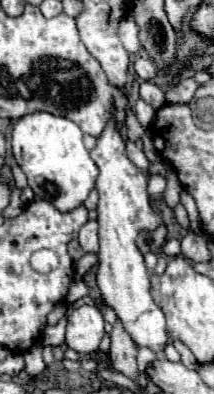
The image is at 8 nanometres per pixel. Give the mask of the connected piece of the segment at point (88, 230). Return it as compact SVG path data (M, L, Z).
M89 220L81 232L79 232L79 244L83 248L83 252L93 252L97 254L99 250L99 242L97 242L97 222L95 220Z

